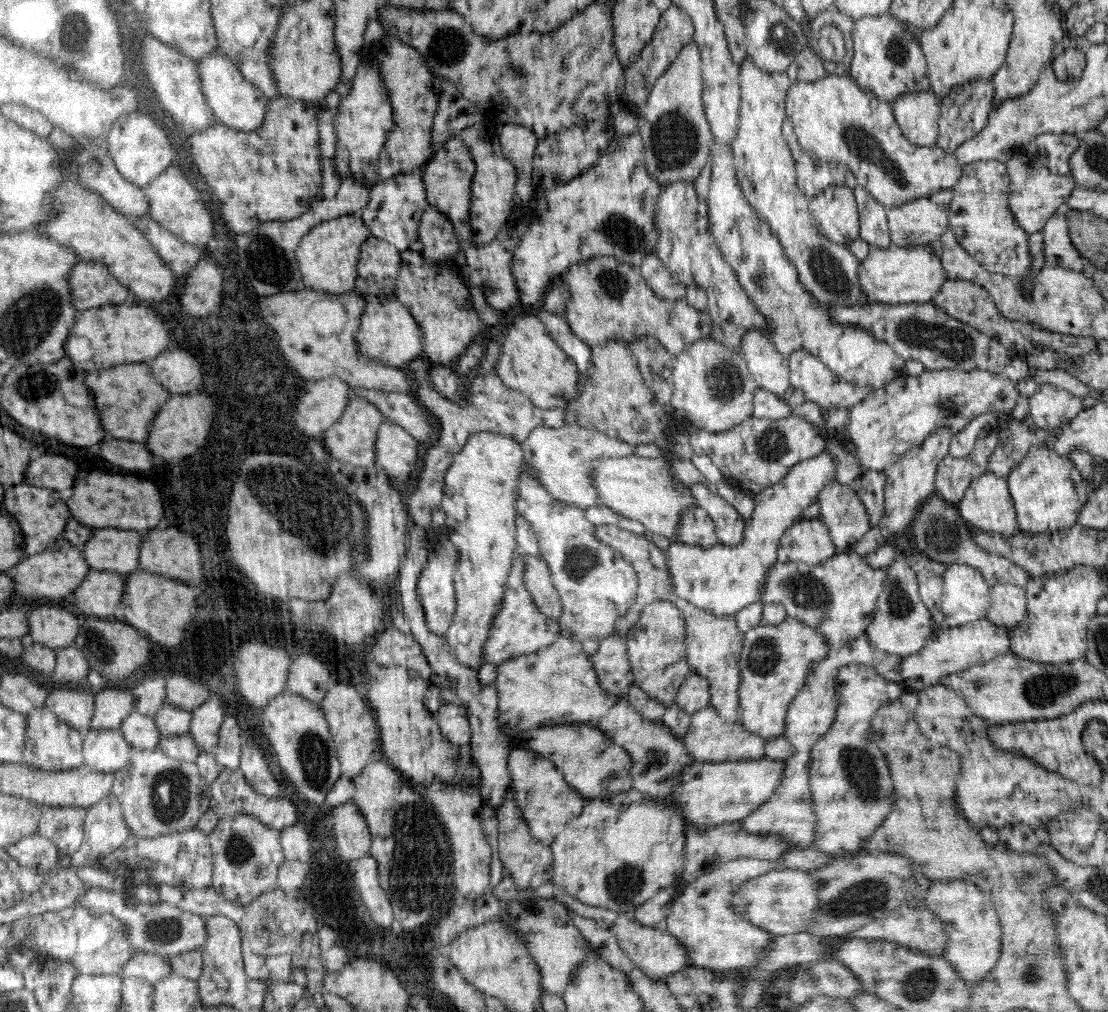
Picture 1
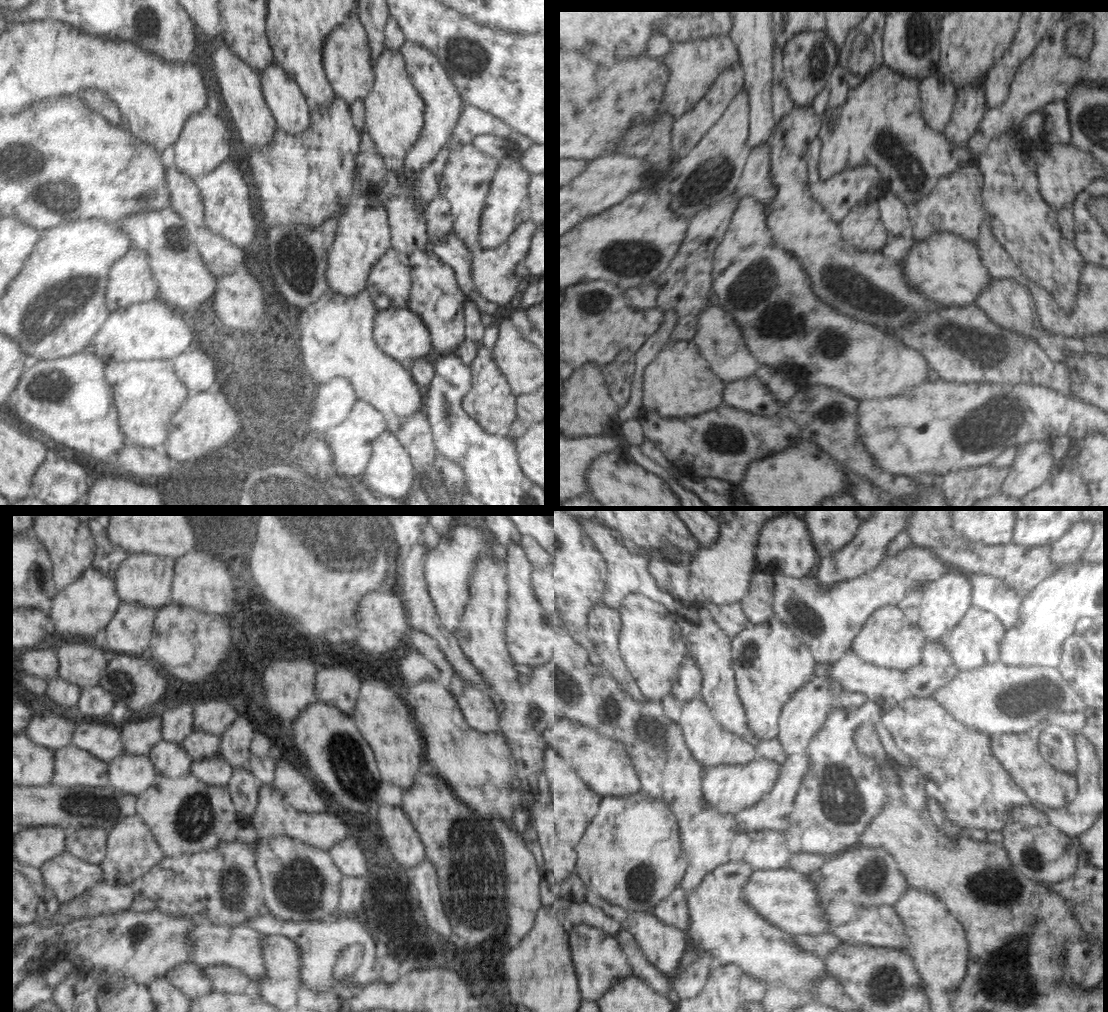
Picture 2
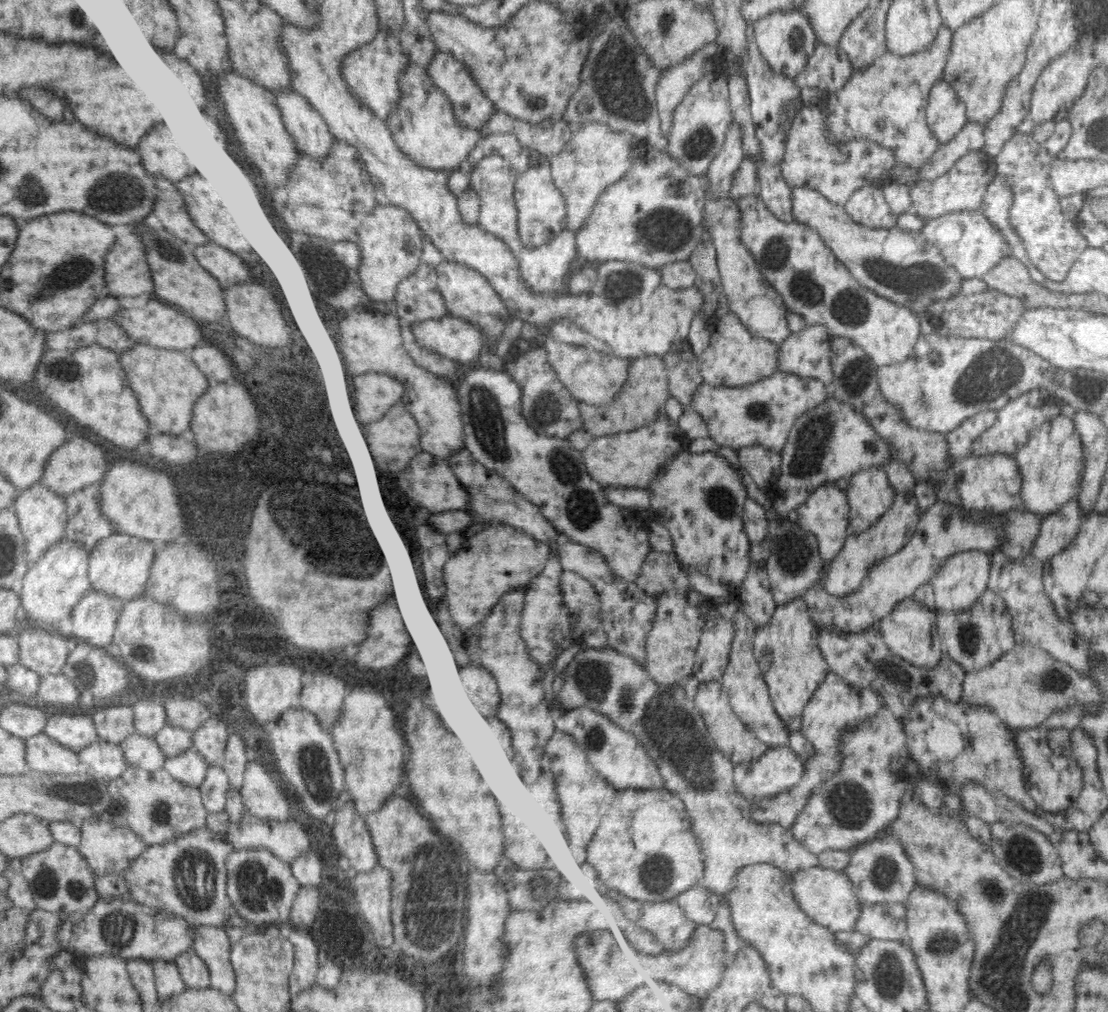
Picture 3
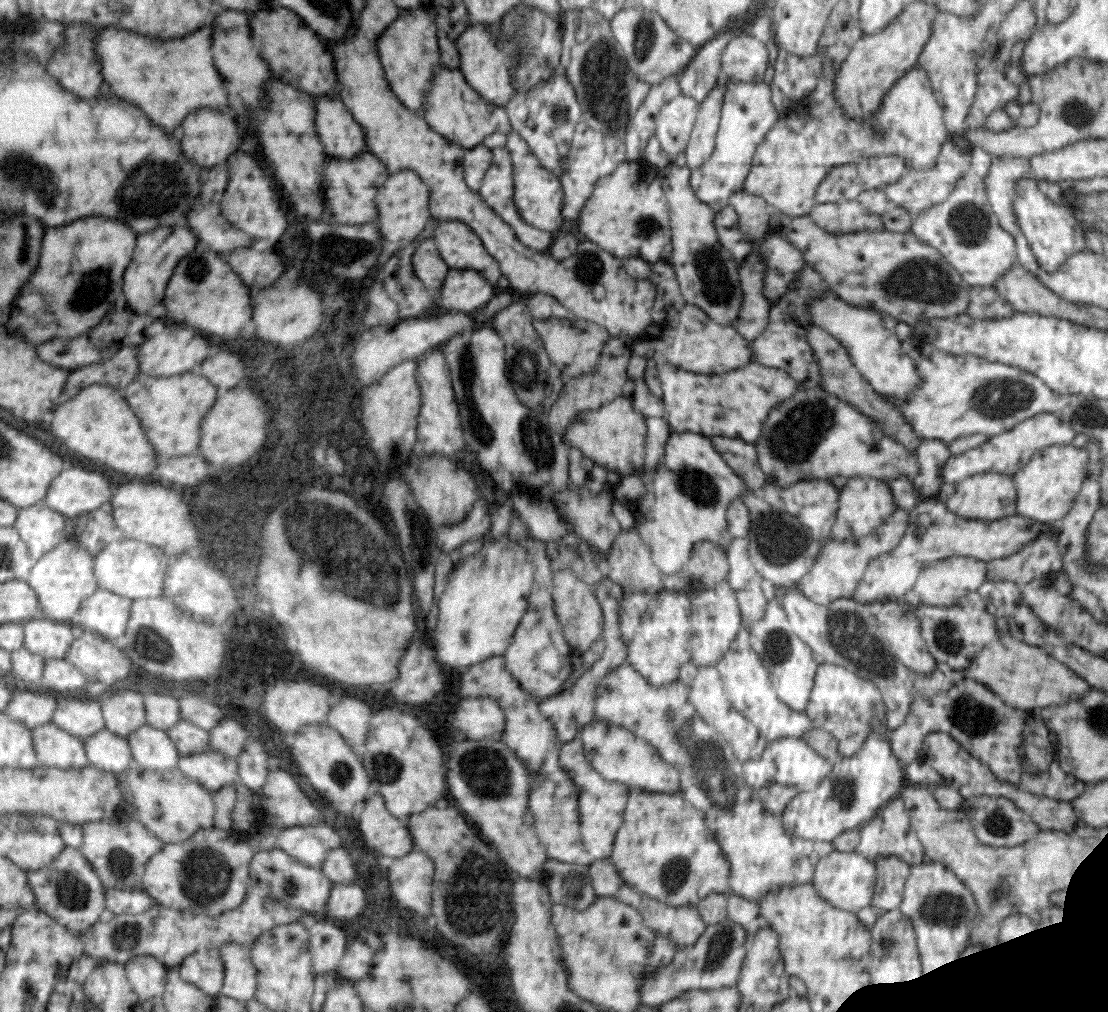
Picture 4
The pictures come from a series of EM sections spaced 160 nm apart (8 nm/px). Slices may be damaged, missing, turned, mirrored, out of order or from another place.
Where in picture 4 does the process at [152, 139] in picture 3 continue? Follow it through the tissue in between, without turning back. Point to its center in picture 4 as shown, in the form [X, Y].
[209, 138]

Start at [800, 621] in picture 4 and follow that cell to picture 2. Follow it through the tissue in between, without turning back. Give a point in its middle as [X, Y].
[888, 688]

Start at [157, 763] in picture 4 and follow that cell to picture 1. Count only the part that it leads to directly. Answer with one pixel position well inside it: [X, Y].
[142, 733]

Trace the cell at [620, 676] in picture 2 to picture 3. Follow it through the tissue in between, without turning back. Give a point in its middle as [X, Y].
[628, 614]

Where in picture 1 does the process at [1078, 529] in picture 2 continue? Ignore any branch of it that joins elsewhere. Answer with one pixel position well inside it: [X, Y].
[1102, 508]

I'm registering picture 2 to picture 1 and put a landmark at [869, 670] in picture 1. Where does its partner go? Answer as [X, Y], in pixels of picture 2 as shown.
[845, 681]

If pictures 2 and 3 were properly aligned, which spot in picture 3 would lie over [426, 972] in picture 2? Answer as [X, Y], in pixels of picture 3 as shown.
[364, 987]

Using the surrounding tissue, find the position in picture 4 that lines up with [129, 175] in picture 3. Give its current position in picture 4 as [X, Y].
[152, 173]

